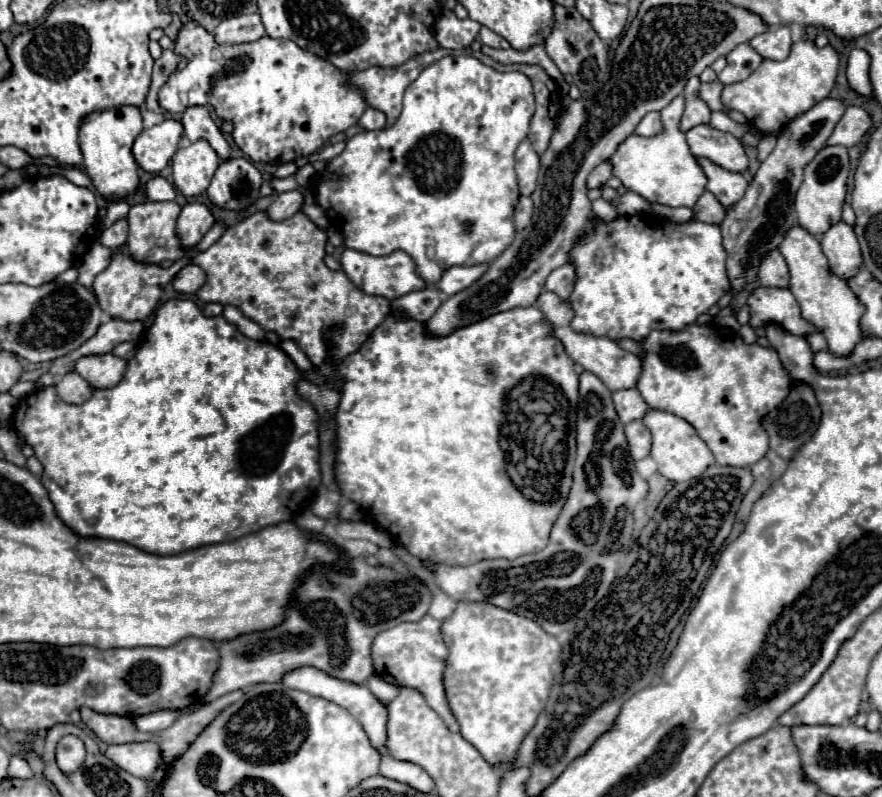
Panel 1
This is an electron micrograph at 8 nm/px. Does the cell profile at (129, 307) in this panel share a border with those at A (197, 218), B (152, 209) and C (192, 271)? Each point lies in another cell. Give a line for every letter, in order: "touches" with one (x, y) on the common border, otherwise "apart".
A: touches (203, 235)
B: touches (142, 261)
C: touches (179, 269)

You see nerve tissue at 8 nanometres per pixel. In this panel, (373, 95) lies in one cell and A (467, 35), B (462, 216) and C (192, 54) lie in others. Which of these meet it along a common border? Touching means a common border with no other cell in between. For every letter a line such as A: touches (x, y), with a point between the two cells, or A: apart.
A: touches (449, 49)
B: touches (414, 80)
C: touches (360, 87)

